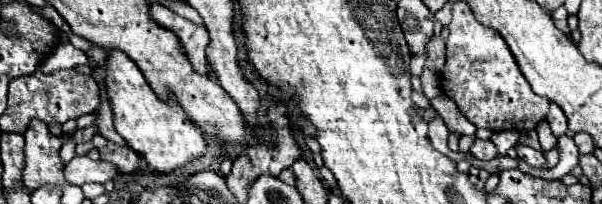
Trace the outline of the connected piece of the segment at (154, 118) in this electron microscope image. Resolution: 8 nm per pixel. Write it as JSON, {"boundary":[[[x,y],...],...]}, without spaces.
{"boundary":[[[110,50],[106,64],[106,90],[110,108],[114,112],[116,132],[128,142],[132,150],[144,156],[144,160],[158,172],[174,172],[188,162],[200,158],[206,152],[202,132],[186,118],[182,108],[174,102],[162,102],[156,98],[140,68],[120,50]]]}

